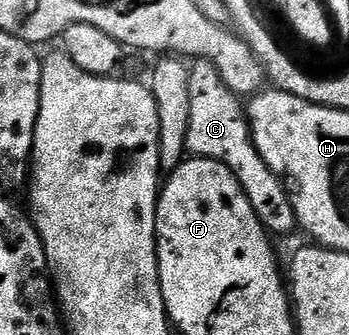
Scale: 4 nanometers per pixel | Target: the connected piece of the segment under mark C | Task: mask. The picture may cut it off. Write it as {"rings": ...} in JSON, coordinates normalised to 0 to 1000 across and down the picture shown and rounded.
{"rings":[[[567,176],[544,200],[542,230],[547,376],[536,385],[533,457],[553,472],[613,478],[650,496],[650,507],[673,519],[685,555],[708,579],[762,693],[785,707],[834,701],[840,681],[854,678],[851,642],[840,633],[840,612],[828,606],[814,546],[759,493],[759,475],[739,460],[736,442],[725,433],[713,352],[693,301],[670,275],[650,269],[650,257],[633,242],[633,224],[622,218],[619,197],[605,185]]]}

